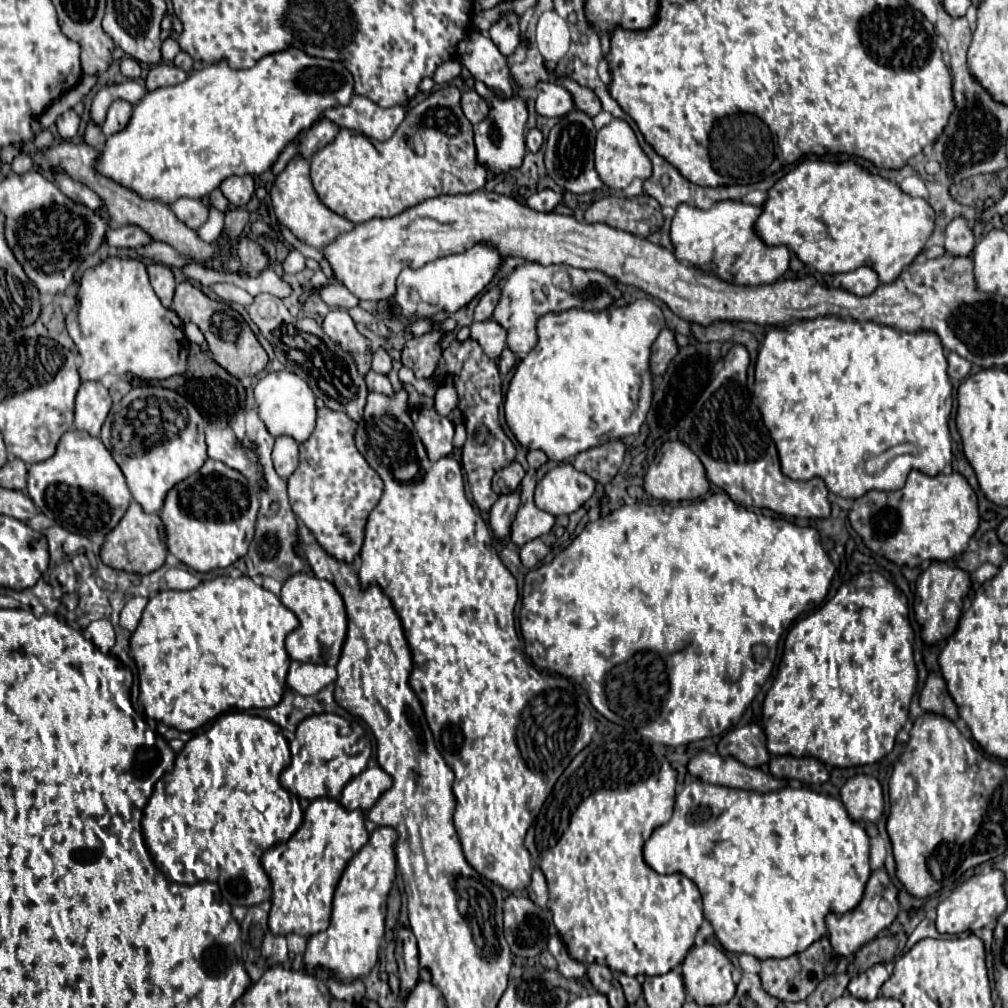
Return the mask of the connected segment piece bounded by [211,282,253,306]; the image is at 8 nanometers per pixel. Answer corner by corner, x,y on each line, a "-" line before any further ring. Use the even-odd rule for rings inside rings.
219,282
215,286
211,286
211,290
221,298
221,300
227,300
227,302
237,302
241,306
249,306
253,302
253,296
249,296
245,290
233,286
233,284
227,284
227,282

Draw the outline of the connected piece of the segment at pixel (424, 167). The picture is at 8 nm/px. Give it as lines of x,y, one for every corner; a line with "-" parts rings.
447,84
439,94
439,102
427,102
427,98
411,110
399,126
393,138
385,142
367,140
365,134
343,128
337,138
321,148
311,158
311,180
319,200
333,210
335,214
351,220
353,224
367,222
371,218
393,218
401,212
425,202
429,198
445,194
471,194
485,186
487,170
477,164
475,144
473,144
473,126
461,110
461,90
455,84

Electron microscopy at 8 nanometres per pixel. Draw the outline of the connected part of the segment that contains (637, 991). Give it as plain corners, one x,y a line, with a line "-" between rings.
621,974
621,976
619,976
619,982
621,982
621,986
623,986
627,1004
635,1004
637,998
641,996
641,984
637,982
637,978
631,978
631,976
627,976
627,974

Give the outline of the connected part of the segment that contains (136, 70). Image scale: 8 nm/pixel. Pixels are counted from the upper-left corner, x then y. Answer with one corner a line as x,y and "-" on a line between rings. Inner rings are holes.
125,56
125,58
121,60
121,74
123,74
125,78
137,80
137,78
141,76
141,68
139,68
139,62
137,62
137,60
133,60
133,58
129,58
129,56

